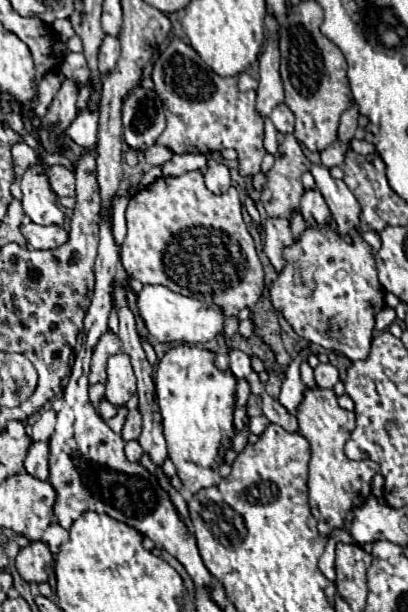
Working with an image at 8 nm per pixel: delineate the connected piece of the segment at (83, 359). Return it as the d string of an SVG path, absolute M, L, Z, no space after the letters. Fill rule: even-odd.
M100 221L100 247L94 265L94 295L92 303L84 317L84 343L76 355L72 375L68 385L64 387L64 405L58 411L56 429L50 437L50 483L56 489L58 497L54 503L54 515L64 529L70 529L72 523L84 511L104 513L116 521L122 521L134 527L138 533L146 535L160 549L168 551L176 557L188 575L194 579L198 587L212 579L212 573L204 567L202 557L196 547L196 539L192 531L186 527L178 511L174 509L170 495L160 487L158 479L140 463L130 463L124 455L124 441L116 435L104 419L94 411L88 399L88 373L90 373L90 357L92 349L102 337L102 331L108 329L108 315L112 309L112 283L118 263L118 247L112 237L112 221Z

